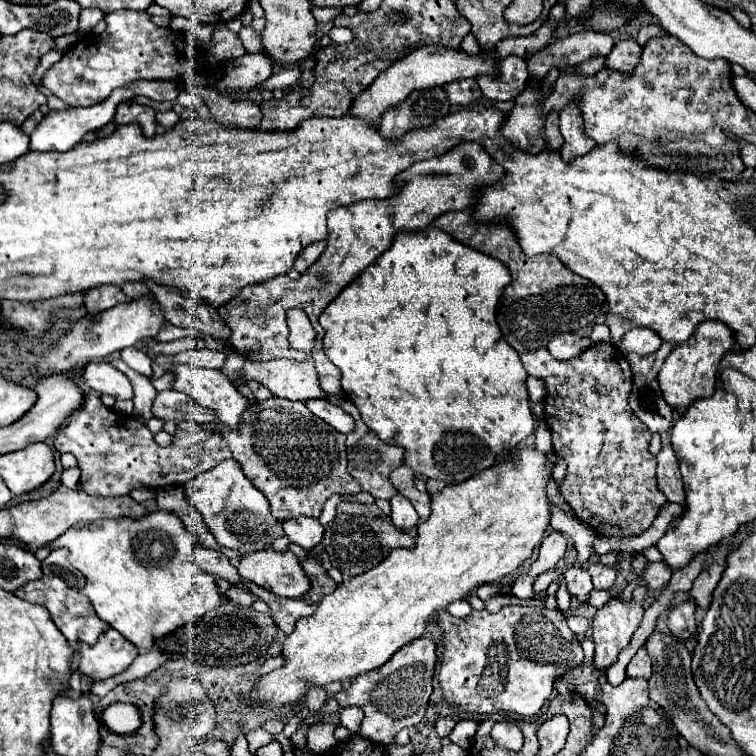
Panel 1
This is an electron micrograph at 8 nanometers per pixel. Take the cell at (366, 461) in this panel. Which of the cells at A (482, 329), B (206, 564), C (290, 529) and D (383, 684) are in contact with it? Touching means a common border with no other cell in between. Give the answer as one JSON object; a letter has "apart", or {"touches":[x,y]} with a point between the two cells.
{"A":{"touches":[390,442]},"B":"apart","C":"apart","D":"apart"}

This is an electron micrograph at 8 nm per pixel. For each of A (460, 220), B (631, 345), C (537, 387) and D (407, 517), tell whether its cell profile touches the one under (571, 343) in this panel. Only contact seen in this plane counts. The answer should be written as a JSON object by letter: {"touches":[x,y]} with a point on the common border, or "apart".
{"A":{"touches":[556,334]},"B":"apart","C":"apart","D":"apart"}

